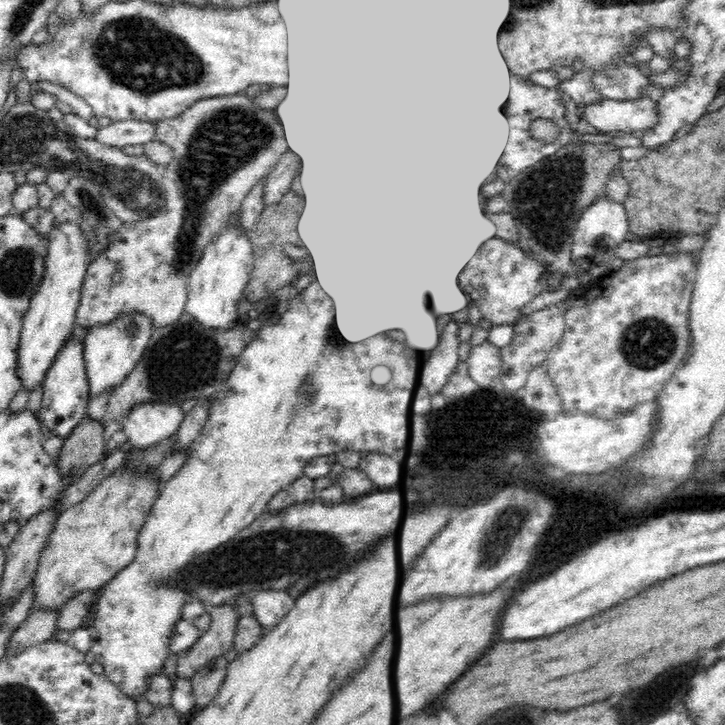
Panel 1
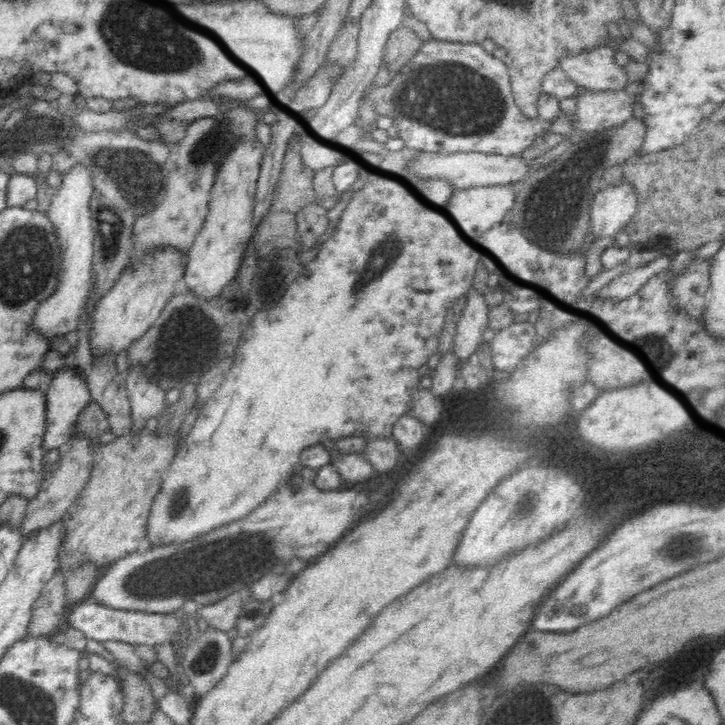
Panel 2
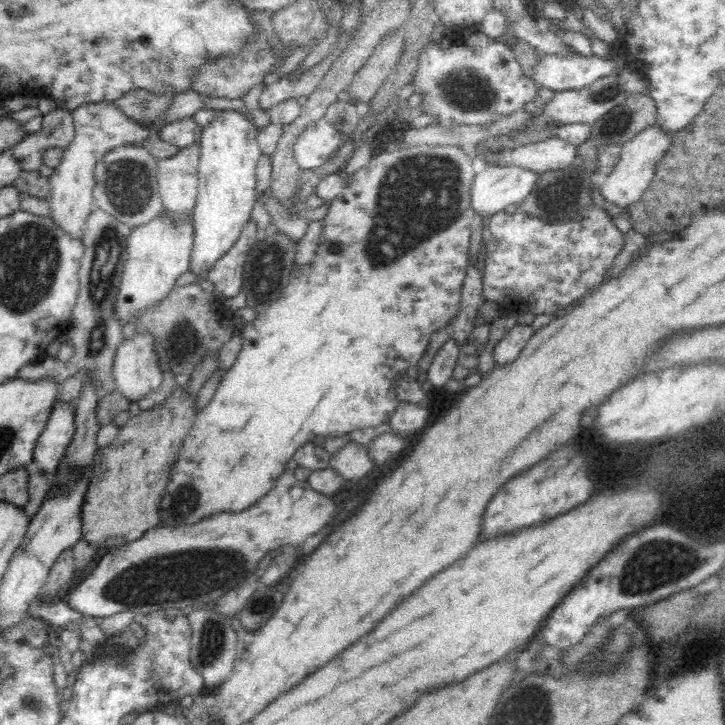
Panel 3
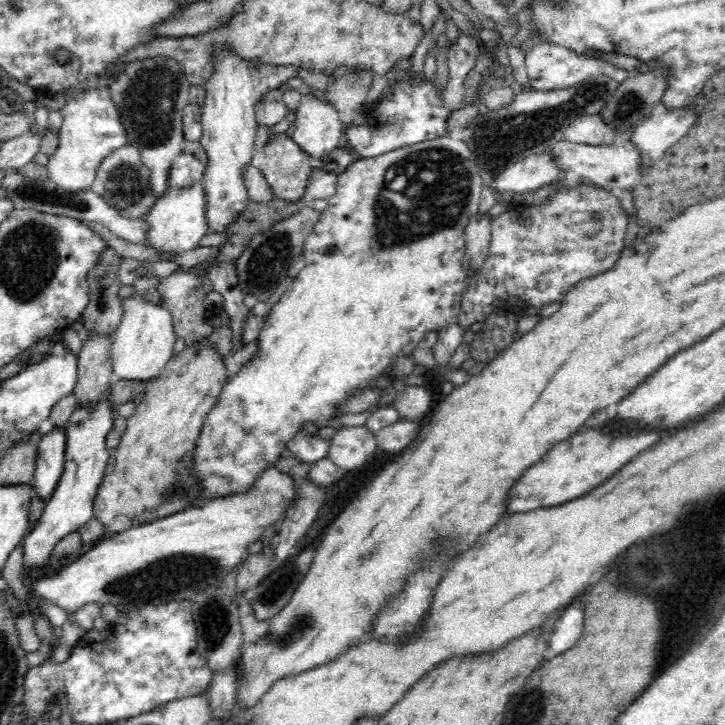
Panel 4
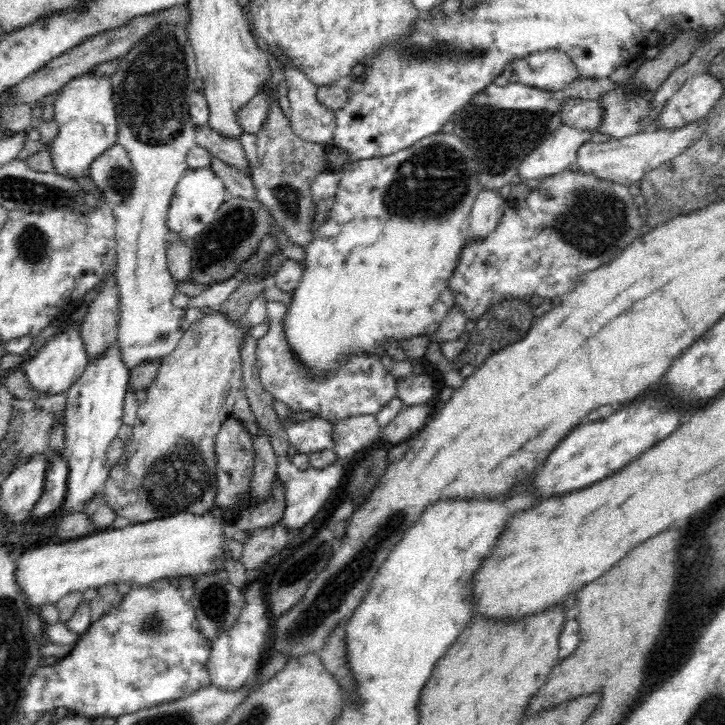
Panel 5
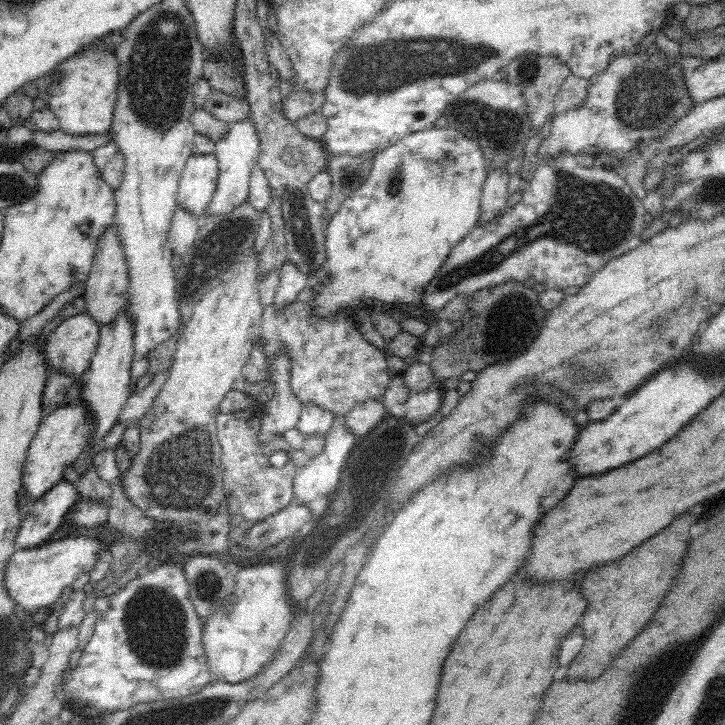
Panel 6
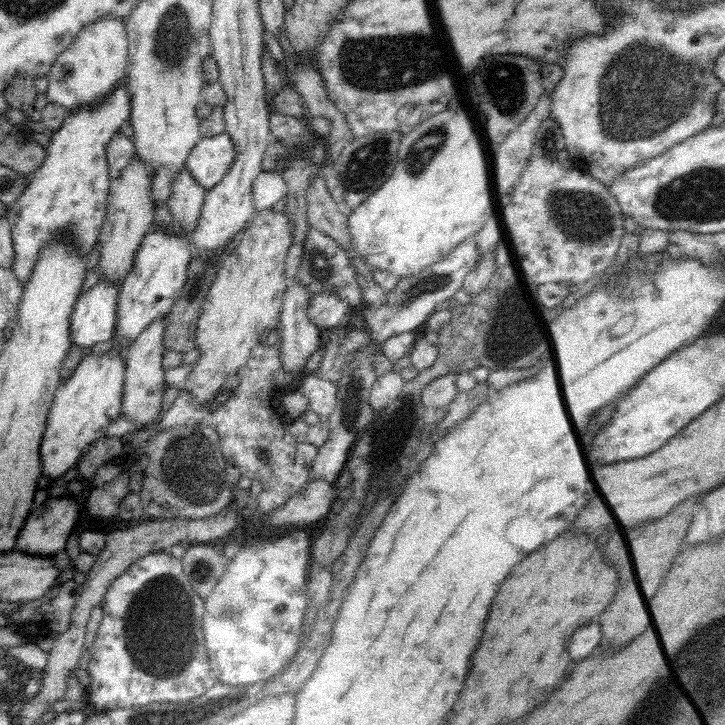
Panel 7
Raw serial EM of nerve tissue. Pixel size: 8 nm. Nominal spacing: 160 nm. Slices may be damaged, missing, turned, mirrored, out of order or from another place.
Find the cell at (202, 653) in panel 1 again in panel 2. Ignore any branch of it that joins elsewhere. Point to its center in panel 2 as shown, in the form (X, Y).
(223, 615)

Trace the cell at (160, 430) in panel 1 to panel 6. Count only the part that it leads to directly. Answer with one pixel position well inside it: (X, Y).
(160, 59)

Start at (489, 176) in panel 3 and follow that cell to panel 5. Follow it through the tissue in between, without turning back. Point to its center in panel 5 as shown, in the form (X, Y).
(560, 150)

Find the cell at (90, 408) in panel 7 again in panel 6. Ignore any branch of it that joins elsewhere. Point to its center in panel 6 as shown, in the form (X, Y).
(63, 436)

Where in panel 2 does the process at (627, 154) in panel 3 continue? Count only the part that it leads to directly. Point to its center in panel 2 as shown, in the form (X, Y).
(612, 209)

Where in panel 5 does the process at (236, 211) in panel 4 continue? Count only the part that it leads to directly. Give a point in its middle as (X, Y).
(234, 70)

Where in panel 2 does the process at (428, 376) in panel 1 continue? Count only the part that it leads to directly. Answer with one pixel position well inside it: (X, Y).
(469, 330)

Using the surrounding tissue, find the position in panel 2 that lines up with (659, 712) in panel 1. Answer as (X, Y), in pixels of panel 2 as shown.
(667, 705)

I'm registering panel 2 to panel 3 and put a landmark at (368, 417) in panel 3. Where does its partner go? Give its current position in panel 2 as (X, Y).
(374, 410)

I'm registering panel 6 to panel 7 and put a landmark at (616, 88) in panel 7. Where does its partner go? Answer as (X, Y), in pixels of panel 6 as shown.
(625, 85)

